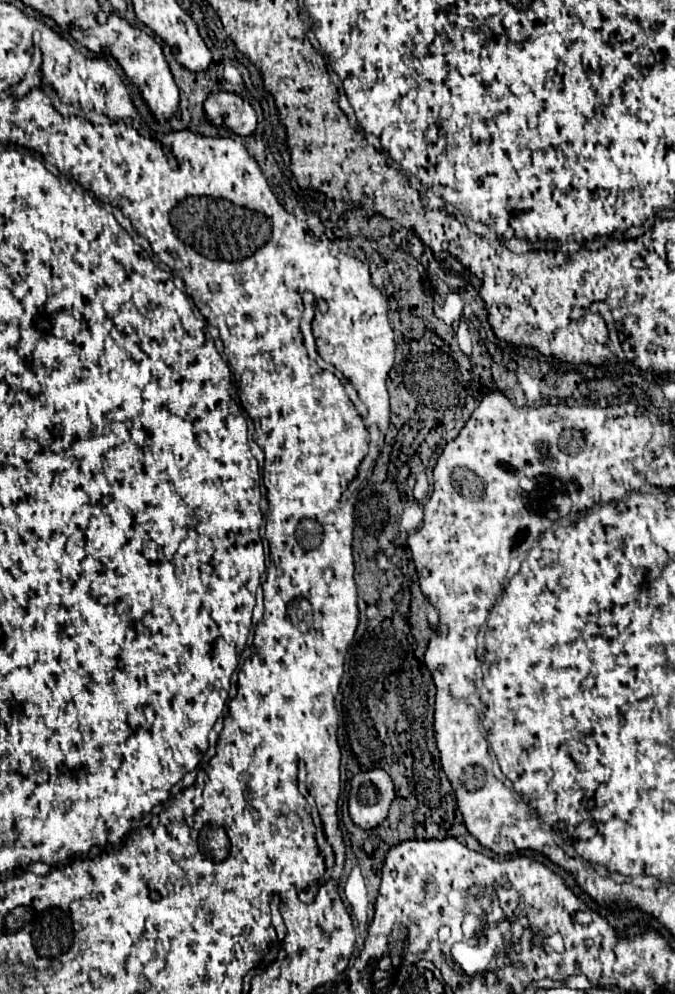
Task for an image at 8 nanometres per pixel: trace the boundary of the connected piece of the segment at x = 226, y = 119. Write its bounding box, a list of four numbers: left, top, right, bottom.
[204,91,256,137]

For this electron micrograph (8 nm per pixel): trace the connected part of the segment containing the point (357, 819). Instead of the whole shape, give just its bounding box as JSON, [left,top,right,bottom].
[348,769,394,829]

